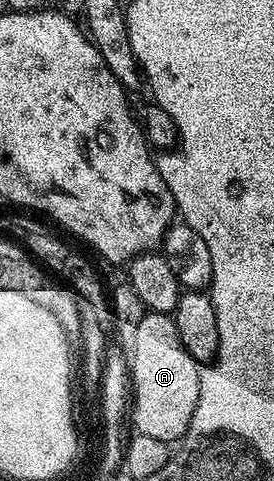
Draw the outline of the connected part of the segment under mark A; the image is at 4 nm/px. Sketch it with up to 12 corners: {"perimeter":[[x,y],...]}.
{"perimeter":[[147,311],[128,361],[136,432],[181,441],[200,365]]}

